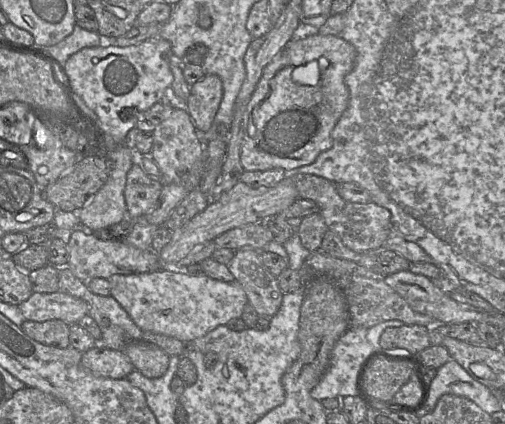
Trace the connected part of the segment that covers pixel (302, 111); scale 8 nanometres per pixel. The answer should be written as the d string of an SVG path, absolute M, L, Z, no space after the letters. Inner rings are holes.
M304 33L293 37L263 70L249 102L247 127L240 153L245 171L282 169L287 172L313 163L318 155L333 145L332 130L349 104L346 75L352 70L356 50L352 44L335 35Z

